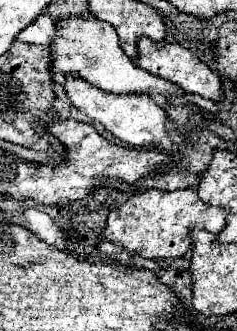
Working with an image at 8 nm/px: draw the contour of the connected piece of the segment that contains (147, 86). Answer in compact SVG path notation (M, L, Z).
M80 16L64 18L56 24L56 40L52 42L52 54L54 54L54 66L52 70L56 74L72 74L76 78L86 80L88 84L112 92L112 94L158 94L158 96L184 96L186 92L180 90L180 86L172 84L170 80L158 78L138 66L124 54L120 48L120 40L116 30L108 22L100 20L86 20Z

